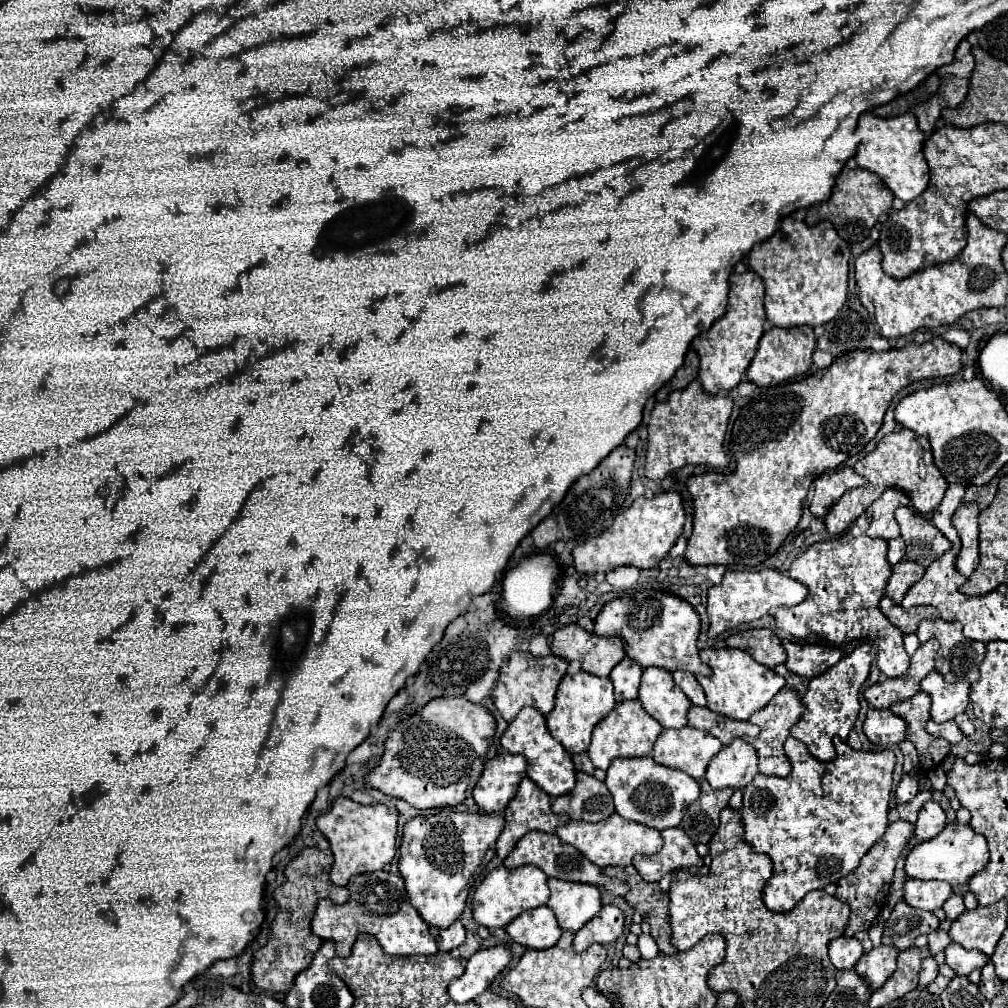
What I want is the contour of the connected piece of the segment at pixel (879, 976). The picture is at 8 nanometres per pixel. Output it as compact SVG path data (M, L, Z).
M880 945L880 947L874 947L872 951L864 953L860 957L860 961L856 963L854 971L866 981L866 985L868 985L870 991L876 991L894 973L894 969L896 969L896 957L898 957L898 951L894 947Z

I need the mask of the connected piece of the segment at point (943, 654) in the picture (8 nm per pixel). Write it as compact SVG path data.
M924 619L920 621L916 635L922 643L930 637L938 639L940 649L936 655L936 671L948 683L960 679L970 683L978 681L978 665L984 659L986 645L980 641L966 641L966 637L962 637L962 625L942 619Z

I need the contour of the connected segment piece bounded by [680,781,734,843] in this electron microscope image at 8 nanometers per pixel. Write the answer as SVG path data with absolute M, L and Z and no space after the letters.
M706 781L700 783L700 797L688 805L680 827L694 843L708 843L718 829L718 813L728 807L732 789L712 789Z

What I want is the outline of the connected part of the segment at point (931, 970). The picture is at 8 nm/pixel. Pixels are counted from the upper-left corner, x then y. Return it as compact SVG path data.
M934 957L924 959L924 961L922 961L922 969L920 969L918 989L926 989L936 977L938 977L938 963L934 961Z

